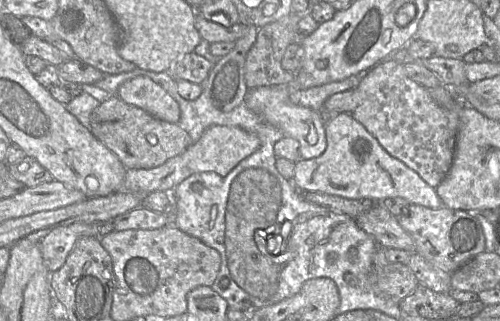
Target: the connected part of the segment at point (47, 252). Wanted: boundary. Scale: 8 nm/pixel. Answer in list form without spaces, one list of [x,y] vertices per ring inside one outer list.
[[[75,223],[52,230],[40,243],[44,265],[50,273],[62,268],[76,241],[81,237],[98,237],[96,223]]]

